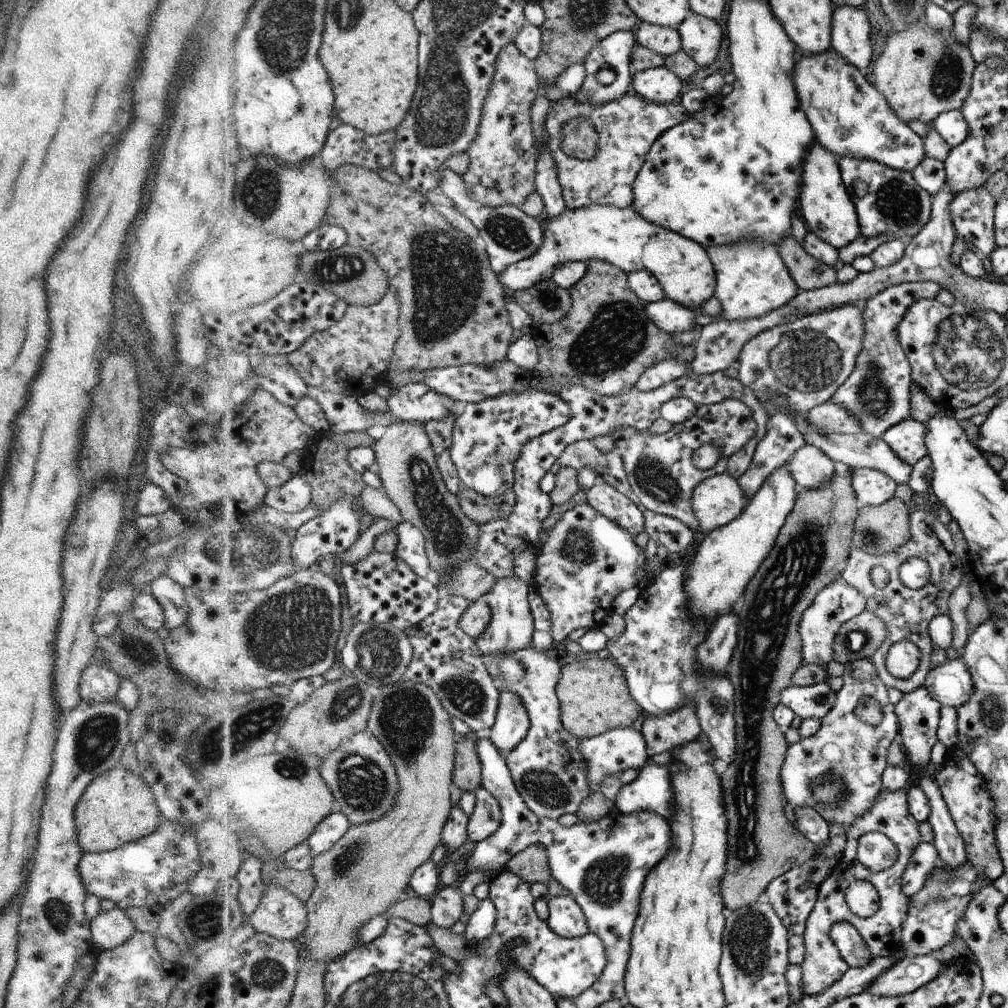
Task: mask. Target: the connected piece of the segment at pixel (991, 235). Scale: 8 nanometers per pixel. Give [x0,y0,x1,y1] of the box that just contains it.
[951,185,997,257]

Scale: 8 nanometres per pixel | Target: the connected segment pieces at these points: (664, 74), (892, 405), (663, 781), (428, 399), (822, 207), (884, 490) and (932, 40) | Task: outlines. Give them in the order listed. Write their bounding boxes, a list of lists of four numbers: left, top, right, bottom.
[[633,67,682,104],[828,281,941,437],[615,763,677,824],[387,383,462,423],[799,142,861,250],[852,468,896,506],[872,22,976,124]]

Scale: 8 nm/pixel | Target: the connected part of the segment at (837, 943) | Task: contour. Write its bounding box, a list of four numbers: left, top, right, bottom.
[830,922,871,967]

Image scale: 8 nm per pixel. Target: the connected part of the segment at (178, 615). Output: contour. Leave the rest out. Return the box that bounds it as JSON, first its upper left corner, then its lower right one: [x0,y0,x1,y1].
[147,575,190,631]

